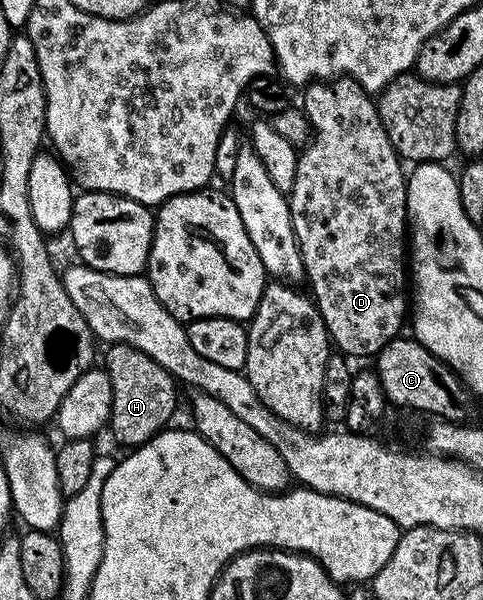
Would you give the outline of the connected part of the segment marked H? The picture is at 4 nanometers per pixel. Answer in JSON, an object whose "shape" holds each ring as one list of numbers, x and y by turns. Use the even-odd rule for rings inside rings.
{"shape":[[109,344,106,349,103,367,111,380,111,414,107,425,108,431,113,431,114,438,121,444,129,444,128,446,146,444,152,436,156,436,172,421,169,419,177,408,178,381,174,380,170,372,163,370,163,366,155,362,155,358,147,358,147,354,143,354,143,350,135,346]]}

